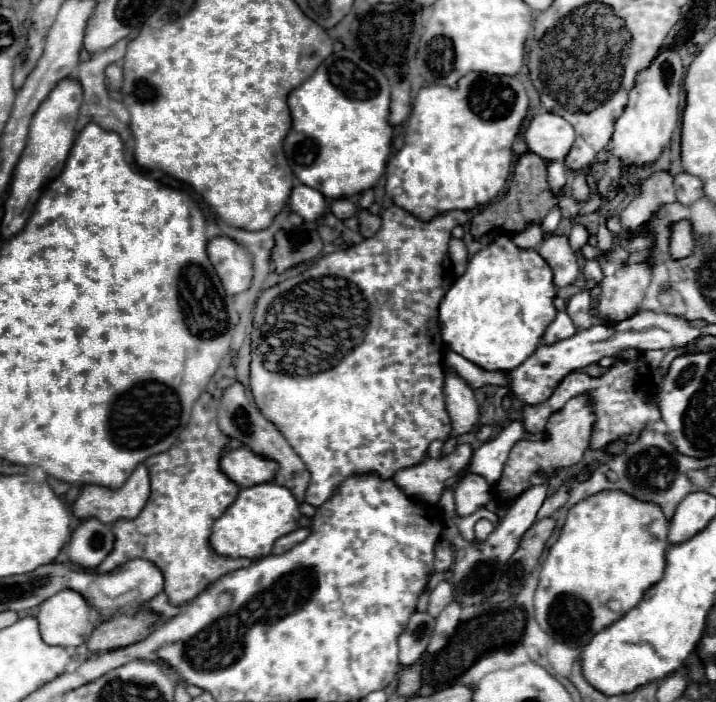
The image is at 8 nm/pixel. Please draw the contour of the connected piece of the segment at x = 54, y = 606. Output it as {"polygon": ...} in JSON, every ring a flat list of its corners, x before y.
{"polygon":[[70,588,56,592,40,604,40,612,36,616,42,640,54,646,78,648,86,642,92,630,88,614,90,606,80,592]]}

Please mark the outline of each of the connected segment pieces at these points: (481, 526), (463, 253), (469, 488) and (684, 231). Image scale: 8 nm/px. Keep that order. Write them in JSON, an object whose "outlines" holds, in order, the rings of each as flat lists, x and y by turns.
{"outlines":[[[482,518,482,520,478,520,476,522,476,526,474,526,474,532,476,532,476,540,486,540,488,538,488,534,494,530,494,524,490,522,490,520,486,520,486,518]],[[458,238,450,240,450,258,454,264,454,272,458,276,462,276,466,270,466,264,468,264,468,250,466,250,462,240,458,240]],[[468,472,458,484,456,484,456,514,458,516,470,516,478,508,486,506,492,498,492,486,474,472]],[[678,224,678,228,674,228,672,232,674,236,674,242,670,238,670,246,672,246,672,256,678,258,678,256,690,256,692,252,692,246,694,246,694,240,692,240,692,228,690,224]]]}

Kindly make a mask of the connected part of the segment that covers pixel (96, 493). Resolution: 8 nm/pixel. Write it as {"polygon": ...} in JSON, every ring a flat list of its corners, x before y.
{"polygon":[[144,464,136,466,122,488,110,490,106,486,84,484,78,500,74,502,74,514,78,518,98,516,104,524,112,524,120,518,134,518,144,508,150,496,150,476]]}

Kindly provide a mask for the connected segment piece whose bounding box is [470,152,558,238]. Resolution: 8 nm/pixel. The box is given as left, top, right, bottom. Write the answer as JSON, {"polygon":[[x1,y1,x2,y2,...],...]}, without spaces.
{"polygon":[[526,152,526,154,520,156,520,160,514,168,514,176,510,180,510,190,506,192,506,196,502,200,494,202,494,204,488,204,478,216,474,216,474,220,470,224,470,232,476,238,480,238,480,236,484,236,484,234,488,234,490,230,496,230,496,228,504,228,506,234,516,234,526,224,544,220,544,216,556,204,558,204,558,196,550,192,548,182,546,182,546,160,542,160,534,152]]}

